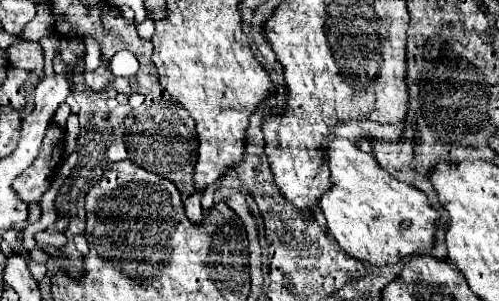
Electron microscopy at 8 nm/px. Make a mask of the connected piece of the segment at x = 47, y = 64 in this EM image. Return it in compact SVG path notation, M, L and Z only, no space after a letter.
M46 36L39 43L44 49L44 74L46 76L54 76L53 58L60 49L60 40L57 37Z

